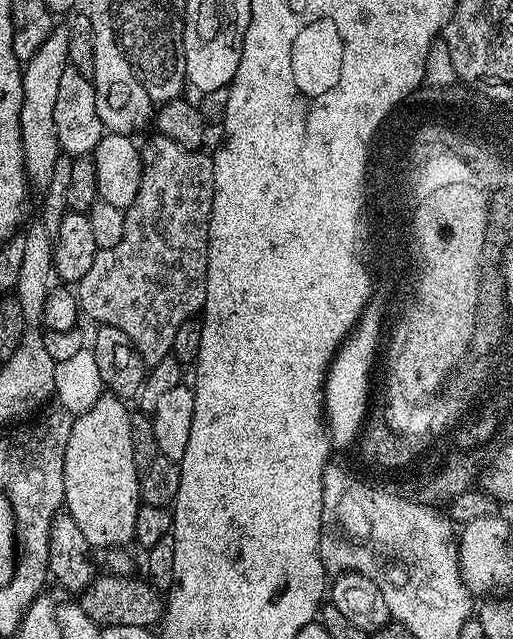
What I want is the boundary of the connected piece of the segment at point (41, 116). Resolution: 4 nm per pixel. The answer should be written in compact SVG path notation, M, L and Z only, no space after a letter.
M64 26L53 27L52 33L38 46L34 58L23 65L22 114L20 129L22 130L22 146L24 147L24 168L28 172L29 181L43 190L50 186L50 178L54 174L57 158L62 155L58 142L58 129L54 127L54 106L58 99L58 86L62 74L68 69L68 30Z

